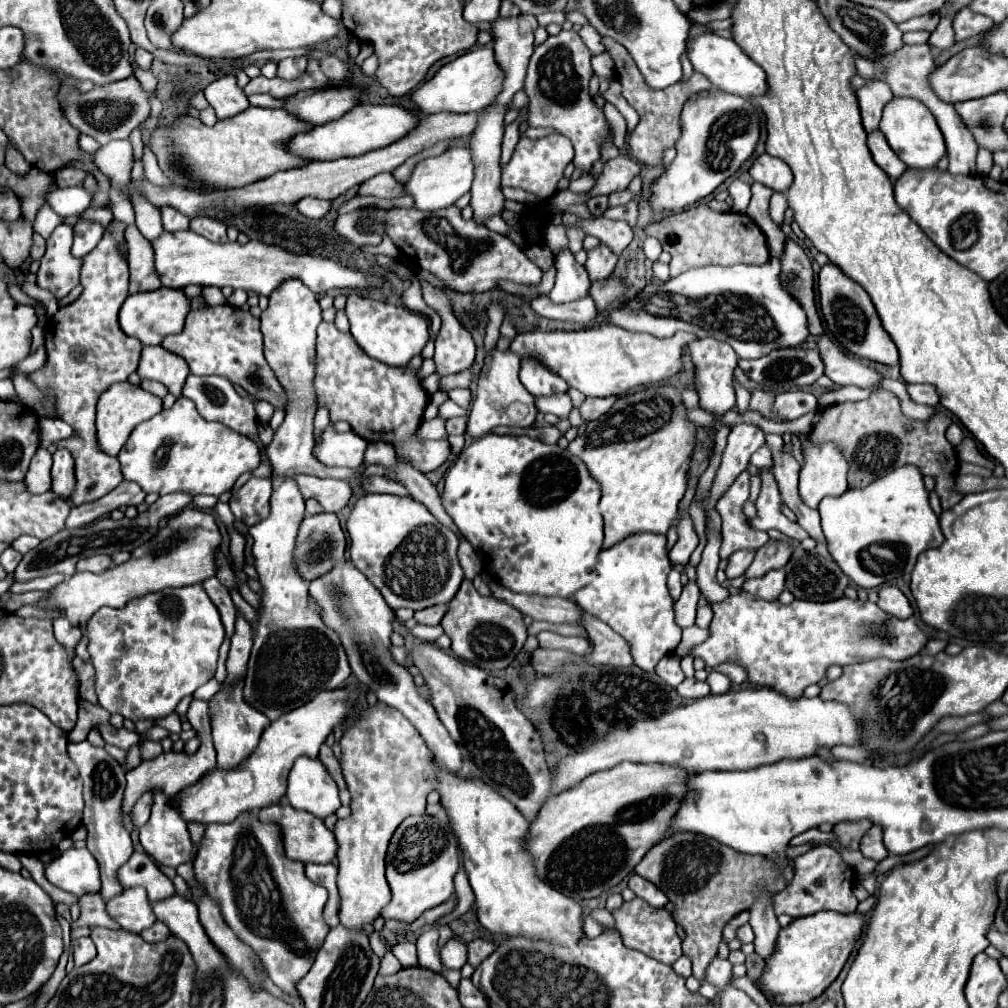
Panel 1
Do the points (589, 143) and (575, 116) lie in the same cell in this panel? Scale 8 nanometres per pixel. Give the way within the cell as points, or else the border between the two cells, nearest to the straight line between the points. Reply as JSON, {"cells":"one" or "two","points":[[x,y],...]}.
{"cells":"one","points":[[586,138]]}

